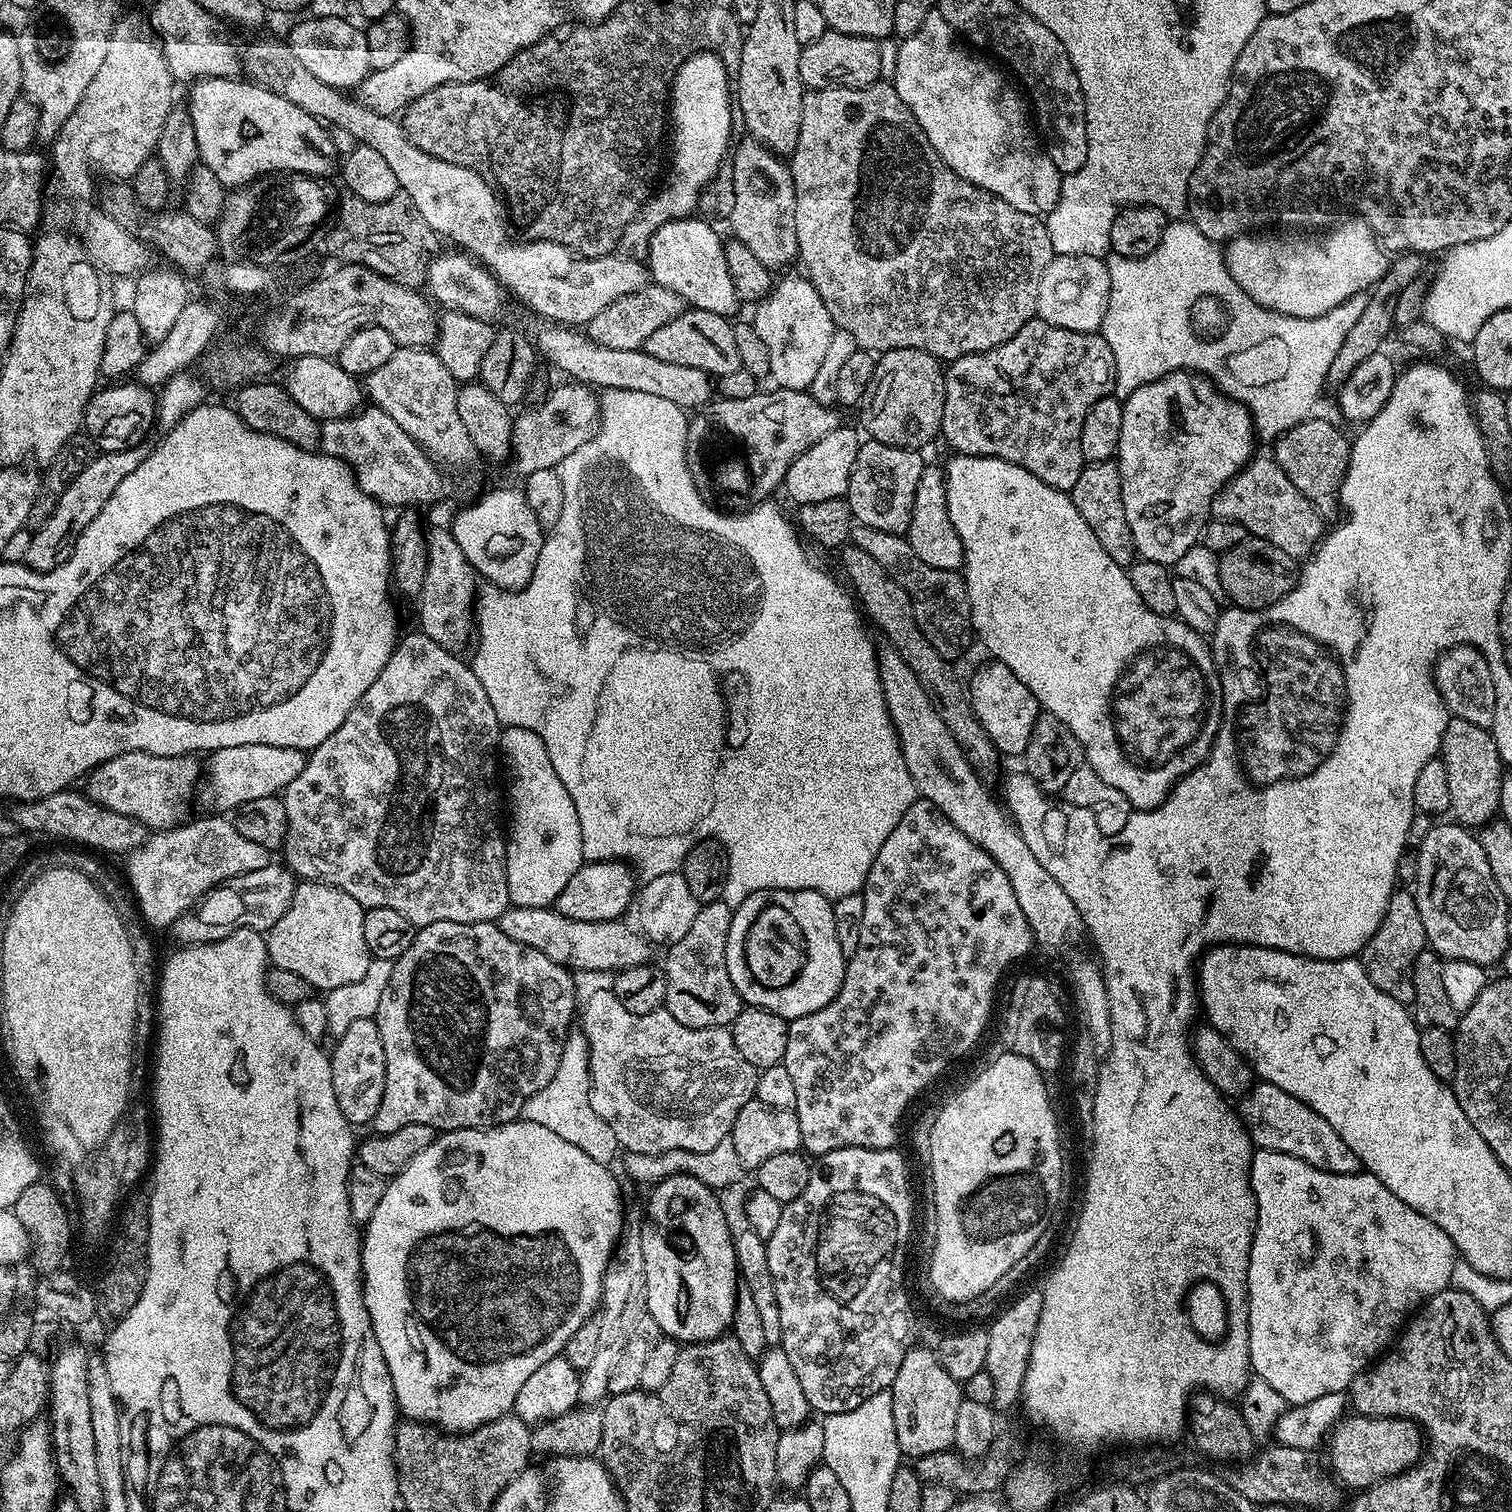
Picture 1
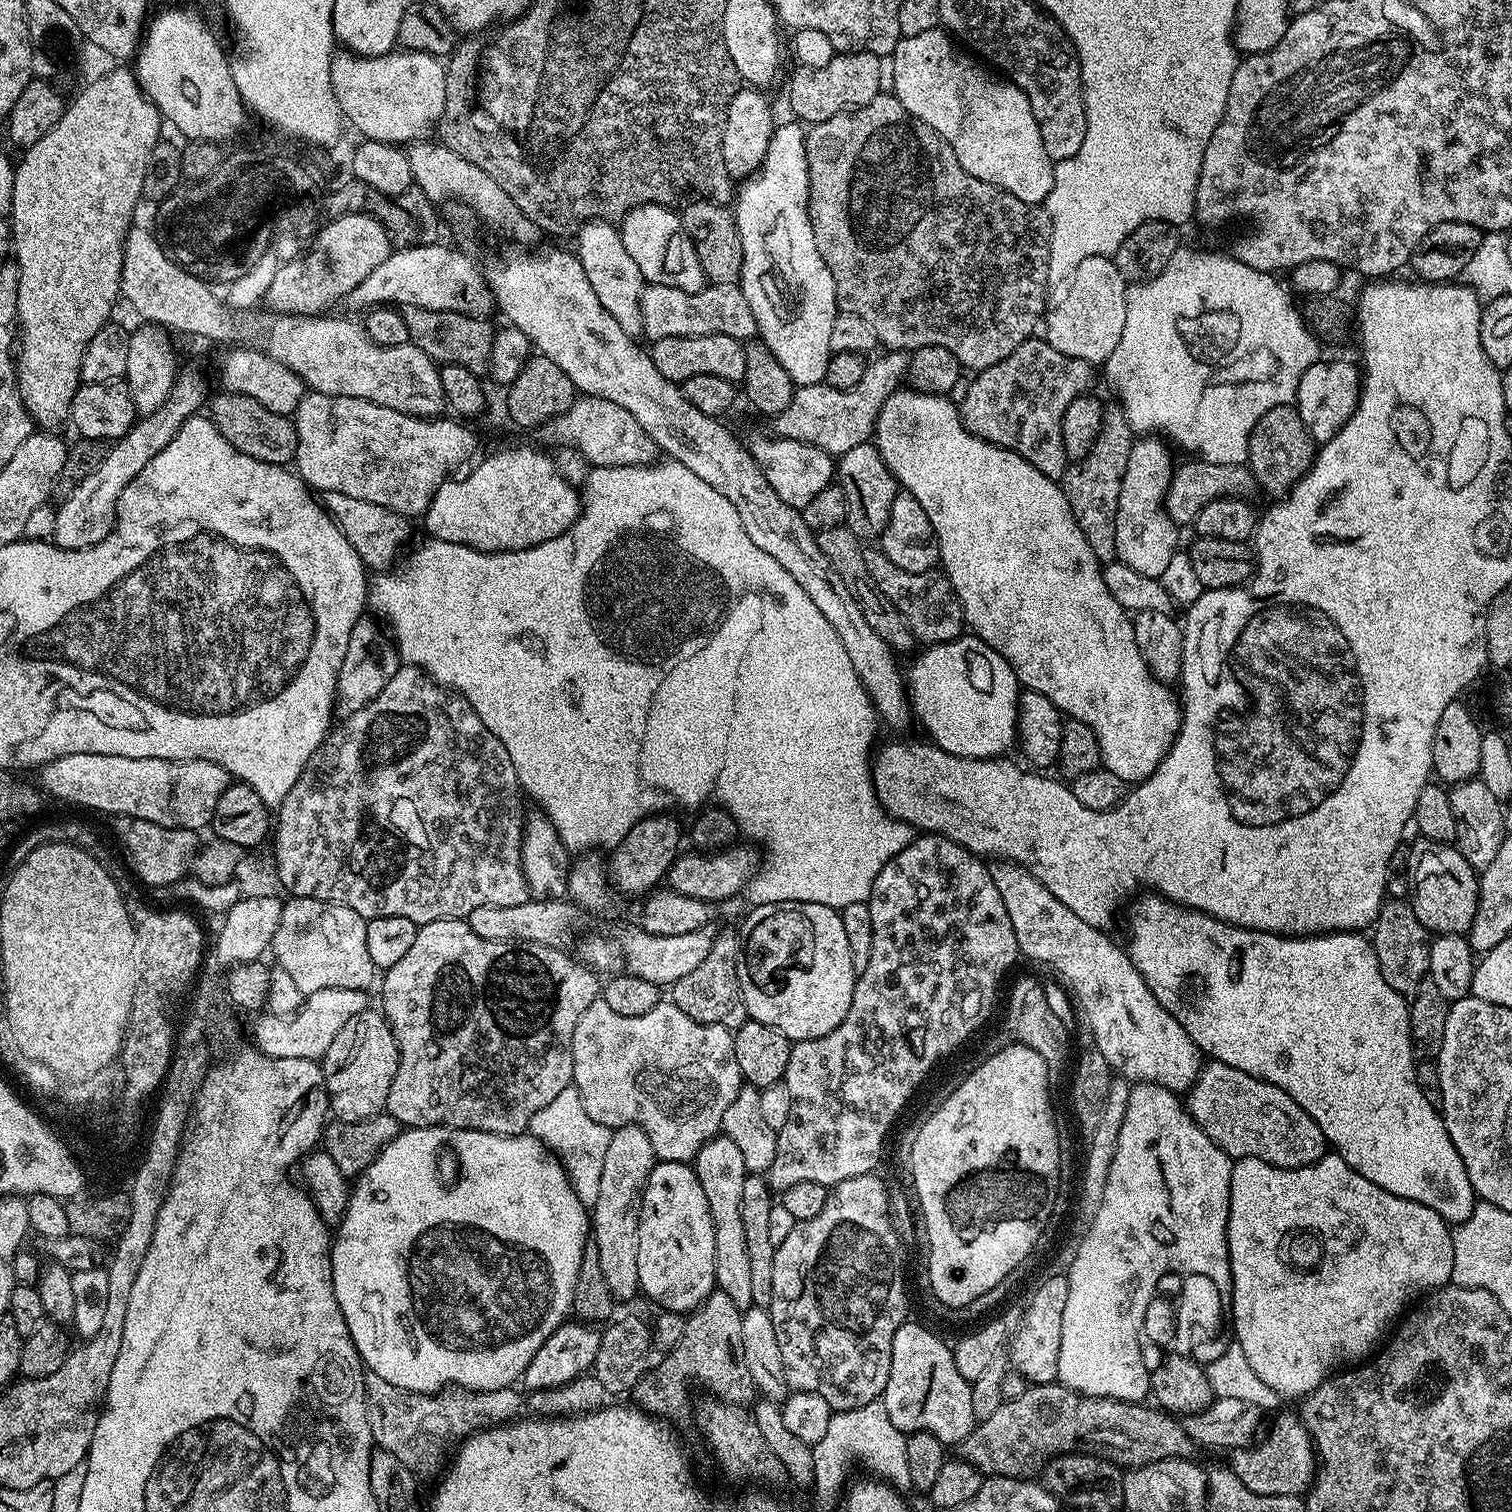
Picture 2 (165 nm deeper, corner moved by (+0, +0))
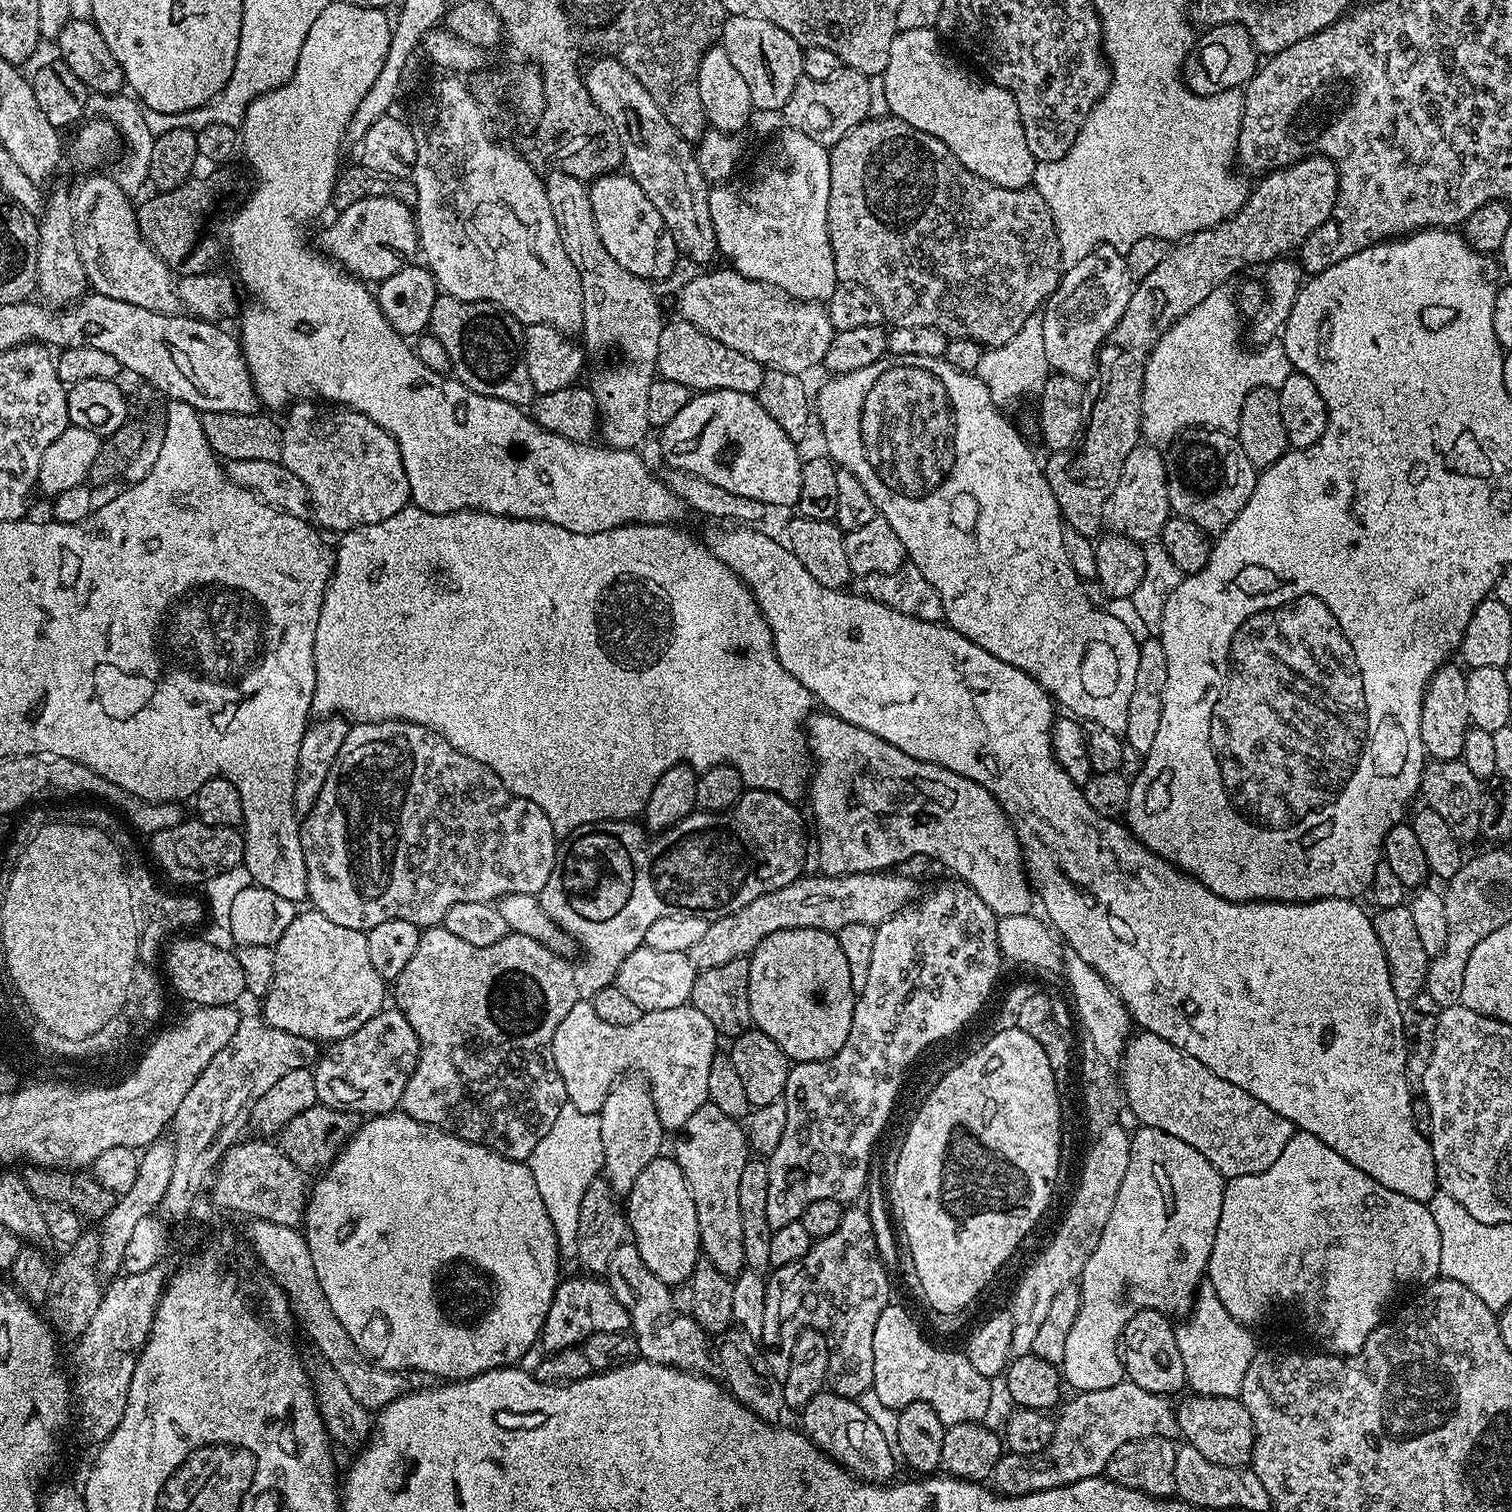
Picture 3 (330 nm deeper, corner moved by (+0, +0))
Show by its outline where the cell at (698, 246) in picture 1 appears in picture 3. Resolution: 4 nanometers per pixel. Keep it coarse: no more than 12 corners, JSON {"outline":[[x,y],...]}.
{"outline":[[627,174],[591,181],[606,254],[643,280],[676,268],[676,243]]}

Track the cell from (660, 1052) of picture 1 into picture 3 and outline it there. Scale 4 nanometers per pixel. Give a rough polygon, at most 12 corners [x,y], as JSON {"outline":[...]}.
{"outline":[[691,1003],[558,1022],[567,1103],[599,1113],[631,1070],[664,1129],[709,1103],[716,1027]]}

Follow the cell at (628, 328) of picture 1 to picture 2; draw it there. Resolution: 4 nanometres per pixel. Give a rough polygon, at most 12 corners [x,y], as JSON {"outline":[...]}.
{"outline":[[645,283],[640,327],[652,342],[757,335],[739,283],[697,292]]}

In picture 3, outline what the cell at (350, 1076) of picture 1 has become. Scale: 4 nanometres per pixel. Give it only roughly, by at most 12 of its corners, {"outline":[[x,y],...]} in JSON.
{"outline":[[382,1010],[327,1045],[319,1103],[368,1118],[399,1109],[420,1039]]}

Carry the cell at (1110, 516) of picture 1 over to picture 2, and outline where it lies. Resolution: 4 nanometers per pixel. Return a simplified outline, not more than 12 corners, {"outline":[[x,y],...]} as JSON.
{"outline":[[1105,407],[1064,496],[1094,558],[1116,560],[1114,518],[1134,431]]}

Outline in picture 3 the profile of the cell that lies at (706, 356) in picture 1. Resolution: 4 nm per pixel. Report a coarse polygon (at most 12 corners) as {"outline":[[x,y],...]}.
{"outline":[[669,319],[656,370],[689,390],[755,394],[766,371]]}

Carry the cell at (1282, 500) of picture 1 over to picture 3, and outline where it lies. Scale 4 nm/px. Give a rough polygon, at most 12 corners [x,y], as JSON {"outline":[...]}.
{"outline":[[1148,442],[1126,454],[1106,524],[1137,542],[1173,515],[1165,453]]}

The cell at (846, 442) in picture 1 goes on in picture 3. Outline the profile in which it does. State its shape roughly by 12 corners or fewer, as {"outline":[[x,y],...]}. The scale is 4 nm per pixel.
{"outline":[[753,394],[693,395],[659,433],[669,469],[780,508],[802,455]]}

